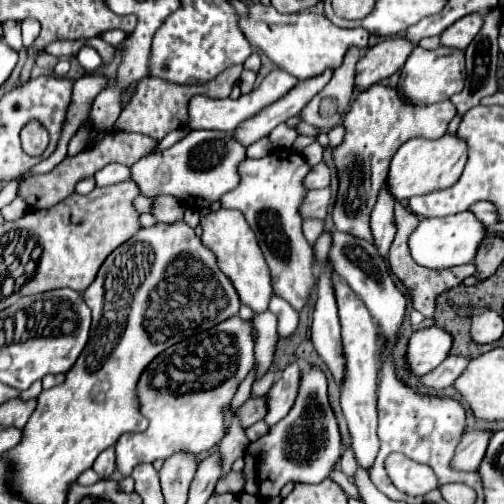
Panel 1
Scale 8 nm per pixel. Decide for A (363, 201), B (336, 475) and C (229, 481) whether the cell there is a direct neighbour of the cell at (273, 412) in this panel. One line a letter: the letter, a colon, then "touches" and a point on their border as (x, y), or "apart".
A: apart
B: apart
C: apart

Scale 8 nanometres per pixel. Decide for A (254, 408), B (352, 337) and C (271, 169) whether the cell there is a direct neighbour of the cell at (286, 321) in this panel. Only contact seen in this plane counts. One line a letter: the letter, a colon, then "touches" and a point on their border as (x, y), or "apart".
A: apart
B: apart
C: touches (288, 303)

